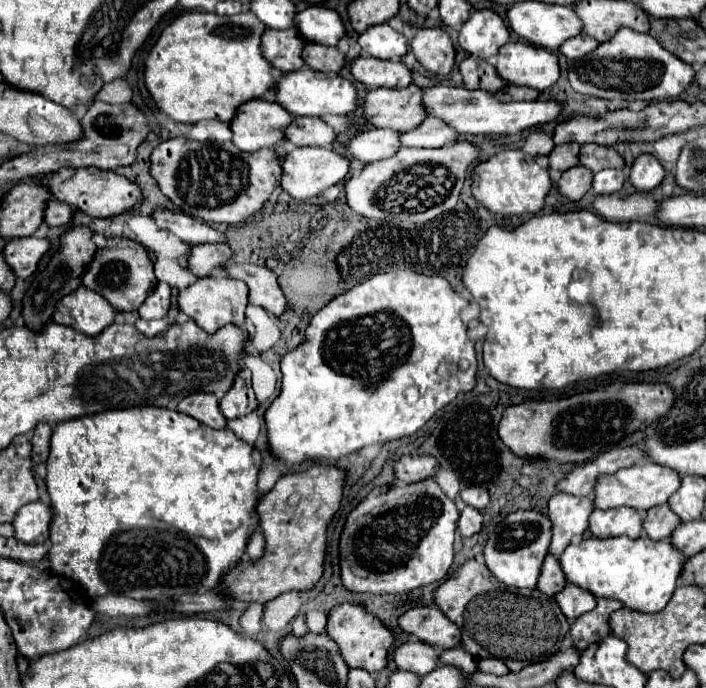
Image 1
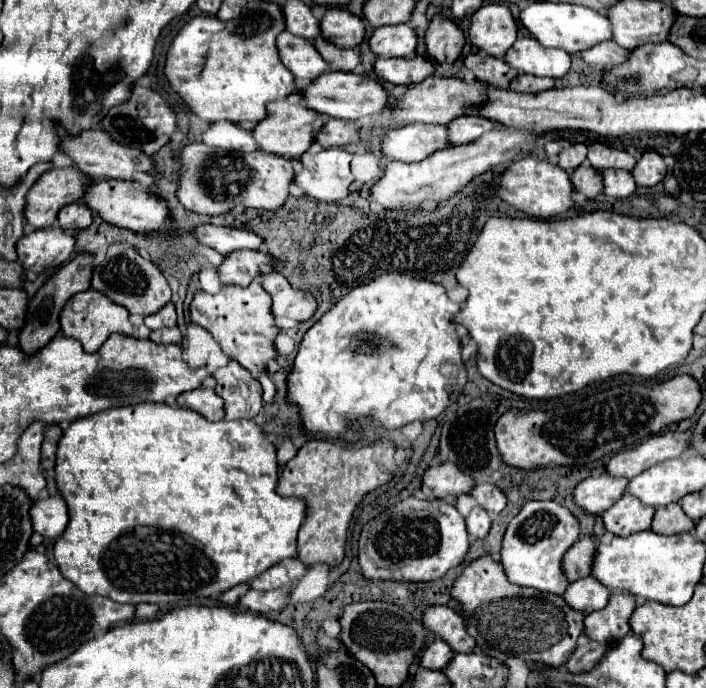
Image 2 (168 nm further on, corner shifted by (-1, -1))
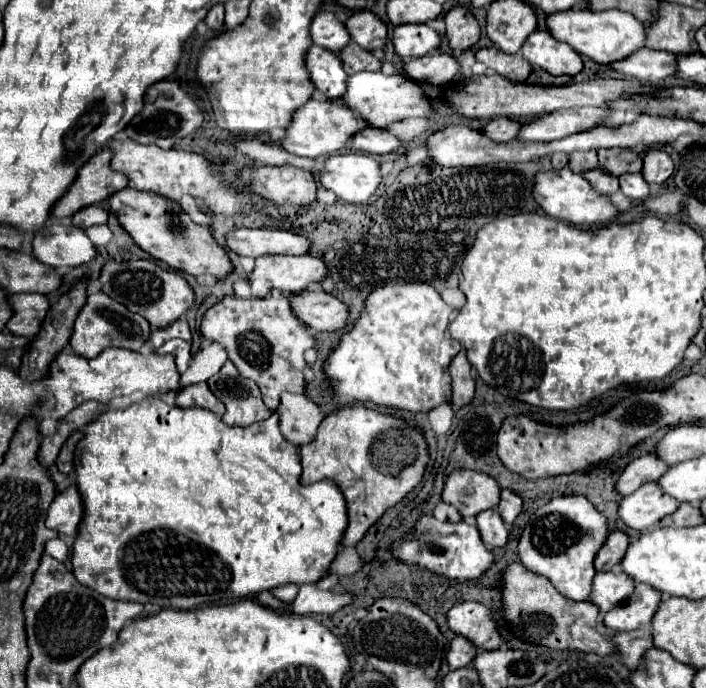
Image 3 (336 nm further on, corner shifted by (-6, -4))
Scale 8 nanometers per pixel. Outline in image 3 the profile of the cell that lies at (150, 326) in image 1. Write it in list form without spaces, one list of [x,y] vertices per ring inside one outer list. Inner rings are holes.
[[[176,338],[176,340],[168,340],[164,346],[160,346],[160,350],[156,350],[158,354],[174,354],[176,356],[176,366],[178,372],[182,374],[188,368],[188,360],[190,360],[190,344]]]

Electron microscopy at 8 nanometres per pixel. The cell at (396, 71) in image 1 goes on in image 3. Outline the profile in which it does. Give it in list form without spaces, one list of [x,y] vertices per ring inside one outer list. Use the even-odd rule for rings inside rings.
[[[430,54],[404,62],[404,72],[414,82],[424,82],[430,86],[450,86],[458,74],[458,62],[450,54]]]

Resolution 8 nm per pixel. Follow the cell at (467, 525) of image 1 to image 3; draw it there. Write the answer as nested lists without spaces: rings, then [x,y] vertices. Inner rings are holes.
[[[484,510],[484,514],[478,514],[476,520],[480,536],[488,546],[502,548],[508,542],[508,528],[496,510]]]

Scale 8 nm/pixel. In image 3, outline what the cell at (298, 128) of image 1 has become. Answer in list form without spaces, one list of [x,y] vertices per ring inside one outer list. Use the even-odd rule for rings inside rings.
[[[364,128],[352,136],[352,148],[366,154],[388,154],[394,152],[402,142],[386,128]]]

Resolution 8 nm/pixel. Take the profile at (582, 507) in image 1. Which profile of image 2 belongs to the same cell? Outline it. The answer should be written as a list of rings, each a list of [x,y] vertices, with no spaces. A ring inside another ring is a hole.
[[[603,471],[601,475],[589,477],[585,481],[581,481],[573,495],[575,501],[589,513],[593,515],[601,515],[605,509],[609,509],[615,501],[619,501],[627,489],[629,479],[625,477],[611,477],[607,471]]]

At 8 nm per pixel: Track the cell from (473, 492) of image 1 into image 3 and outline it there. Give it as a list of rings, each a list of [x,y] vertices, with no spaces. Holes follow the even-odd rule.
[[[502,490],[500,494],[500,506],[498,506],[498,512],[500,516],[504,518],[506,526],[510,526],[514,522],[514,518],[520,514],[522,510],[522,498],[518,494],[514,494],[512,490]]]

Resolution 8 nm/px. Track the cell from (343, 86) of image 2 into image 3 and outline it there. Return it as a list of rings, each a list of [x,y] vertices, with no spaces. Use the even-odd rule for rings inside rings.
[[[358,72],[348,76],[346,80],[346,92],[342,96],[342,102],[356,114],[360,114],[360,118],[364,118],[364,122],[368,122],[368,126],[374,128],[384,128],[390,122],[396,120],[404,120],[410,116],[430,116],[430,104],[426,100],[426,94],[422,92],[422,88],[418,84],[414,84],[410,78],[394,74],[394,76],[384,76],[382,72]]]

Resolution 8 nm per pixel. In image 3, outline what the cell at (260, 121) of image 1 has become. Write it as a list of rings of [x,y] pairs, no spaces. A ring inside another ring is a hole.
[[[310,100],[302,108],[298,108],[296,114],[292,116],[292,122],[286,128],[286,134],[280,146],[294,156],[308,156],[308,158],[330,156],[330,154],[336,154],[352,138],[352,134],[362,128],[366,128],[366,122],[360,116],[356,116],[352,110],[348,110],[342,104],[342,100],[338,102]]]

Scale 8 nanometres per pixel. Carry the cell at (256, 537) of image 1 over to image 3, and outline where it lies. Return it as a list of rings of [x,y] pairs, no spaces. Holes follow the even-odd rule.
[[[282,584],[282,586],[278,586],[278,588],[272,590],[272,596],[278,598],[278,600],[282,600],[282,602],[292,602],[294,596],[296,596],[296,592],[298,592],[298,588],[300,588],[298,584]]]

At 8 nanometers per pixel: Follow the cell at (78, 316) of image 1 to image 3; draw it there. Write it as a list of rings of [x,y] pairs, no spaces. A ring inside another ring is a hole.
[[[94,292],[88,296],[84,308],[76,318],[70,346],[76,354],[84,358],[94,358],[108,346],[140,350],[140,346],[148,340],[148,334],[150,334],[150,324],[140,314],[132,314],[128,308],[124,308],[120,302],[112,300],[104,292]]]

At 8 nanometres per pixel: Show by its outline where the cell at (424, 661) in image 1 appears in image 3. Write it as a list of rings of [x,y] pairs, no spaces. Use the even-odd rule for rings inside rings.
[[[456,636],[450,644],[446,660],[450,668],[462,668],[462,666],[468,666],[474,656],[476,656],[476,646],[464,636]]]

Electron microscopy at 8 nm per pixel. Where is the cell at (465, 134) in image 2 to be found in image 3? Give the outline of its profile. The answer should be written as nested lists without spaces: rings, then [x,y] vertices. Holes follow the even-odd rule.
[[[492,118],[490,122],[484,124],[484,128],[480,128],[480,132],[494,140],[494,142],[510,142],[516,138],[520,130],[520,124],[512,118]]]

